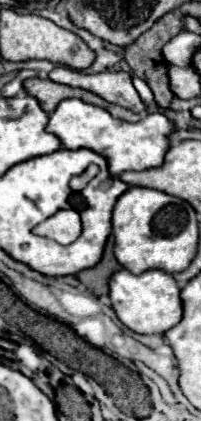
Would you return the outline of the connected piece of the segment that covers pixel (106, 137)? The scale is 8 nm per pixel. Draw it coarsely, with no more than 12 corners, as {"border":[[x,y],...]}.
{"border":[[64,99],[46,131],[66,149],[92,149],[114,177],[164,165],[176,125],[138,123]]}

